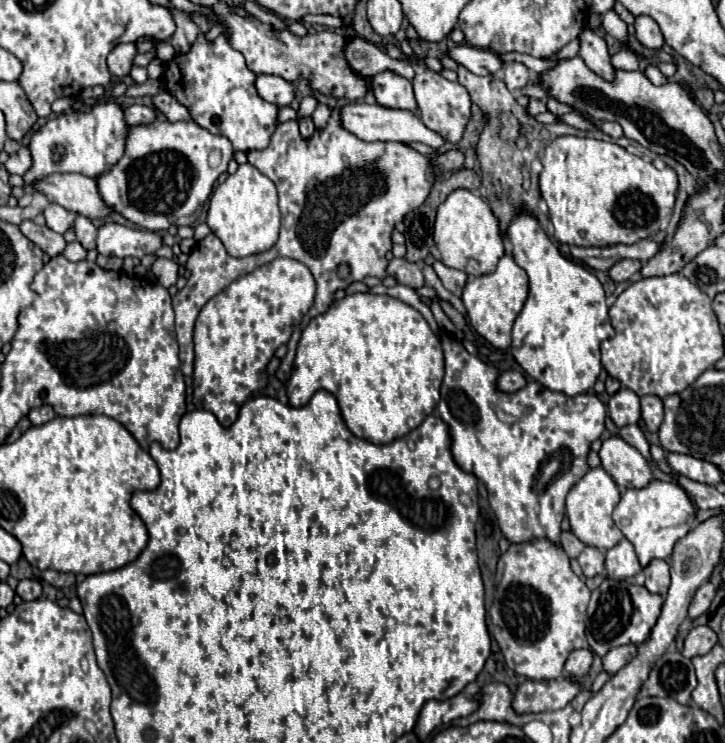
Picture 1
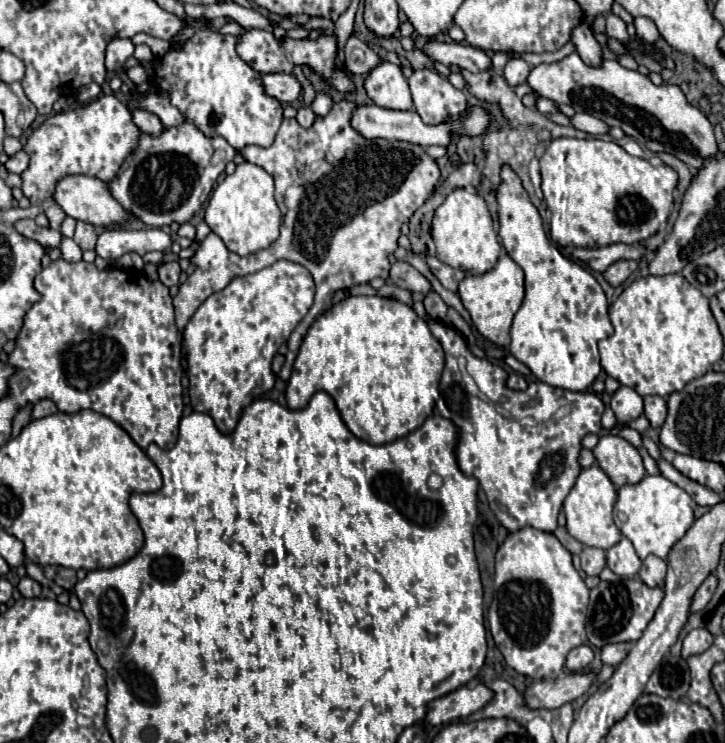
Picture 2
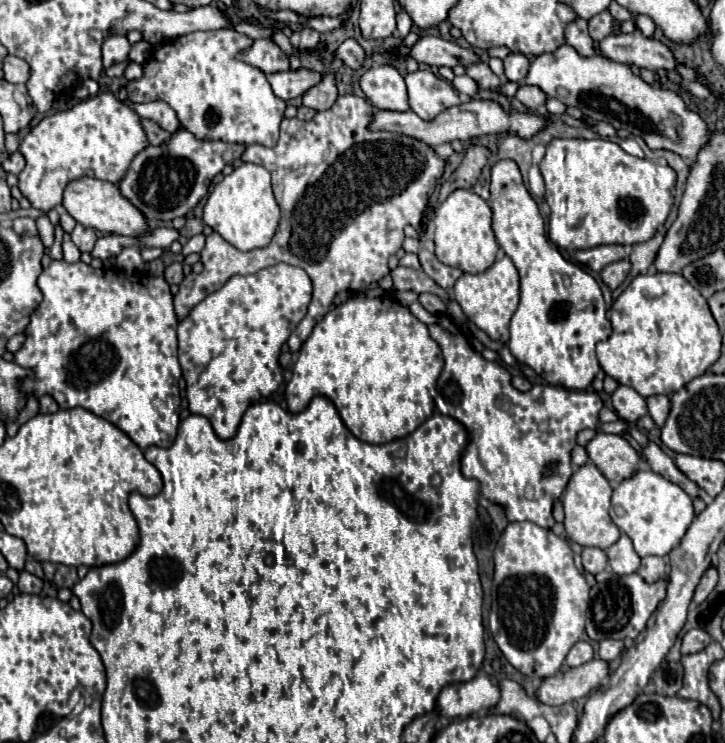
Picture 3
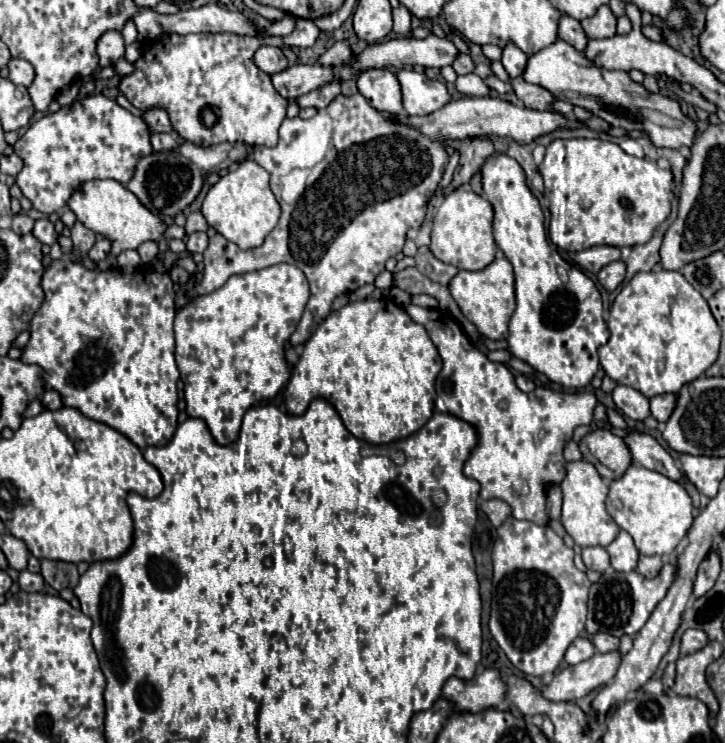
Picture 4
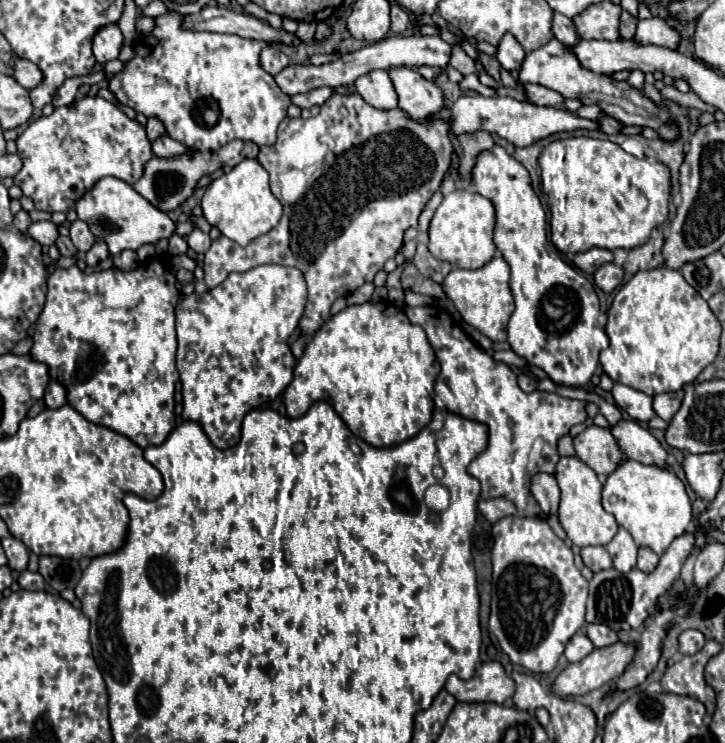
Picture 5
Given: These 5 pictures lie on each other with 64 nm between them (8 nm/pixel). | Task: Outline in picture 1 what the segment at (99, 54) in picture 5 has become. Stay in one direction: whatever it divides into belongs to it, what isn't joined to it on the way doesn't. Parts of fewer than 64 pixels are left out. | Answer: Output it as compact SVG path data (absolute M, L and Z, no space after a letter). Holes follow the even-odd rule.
M116 44L116 48L112 48L112 52L108 54L108 70L118 78L128 76L134 56L136 44Z

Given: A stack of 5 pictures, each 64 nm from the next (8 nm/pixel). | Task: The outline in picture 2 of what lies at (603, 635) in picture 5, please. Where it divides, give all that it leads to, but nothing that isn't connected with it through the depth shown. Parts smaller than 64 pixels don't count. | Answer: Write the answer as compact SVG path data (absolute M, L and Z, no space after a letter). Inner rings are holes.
M620 642L620 644L606 644L602 648L602 662L604 664L612 664L612 666L618 666L626 654L630 650L630 644L628 642Z

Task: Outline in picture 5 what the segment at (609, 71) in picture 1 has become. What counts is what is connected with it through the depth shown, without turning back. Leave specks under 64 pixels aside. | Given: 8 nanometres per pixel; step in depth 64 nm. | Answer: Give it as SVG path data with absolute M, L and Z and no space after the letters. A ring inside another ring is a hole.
M554 12L554 16L552 16L552 34L554 34L556 40L560 40L566 46L572 46L572 44L576 44L580 40L576 36L572 20L566 18L566 16L562 16L560 12Z

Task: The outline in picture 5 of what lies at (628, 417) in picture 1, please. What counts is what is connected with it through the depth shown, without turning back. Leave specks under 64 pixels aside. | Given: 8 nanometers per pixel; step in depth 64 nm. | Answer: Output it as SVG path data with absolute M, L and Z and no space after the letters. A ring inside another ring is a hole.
M614 384L612 388L612 396L616 400L616 406L628 414L632 420L638 420L638 422L648 422L656 416L654 408L652 408L652 398L644 392L638 392L630 386L624 386L624 384Z

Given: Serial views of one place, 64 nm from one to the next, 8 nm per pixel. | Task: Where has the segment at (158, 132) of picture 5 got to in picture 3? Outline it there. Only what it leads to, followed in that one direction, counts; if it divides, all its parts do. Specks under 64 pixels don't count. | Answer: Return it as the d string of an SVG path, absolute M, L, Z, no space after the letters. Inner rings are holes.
M126 102L136 114L140 114L140 118L148 118L148 120L156 120L156 124L160 124L160 128L164 128L166 132L176 132L178 128L178 118L176 112L166 104L166 102L144 102L144 104L134 104L134 102Z

